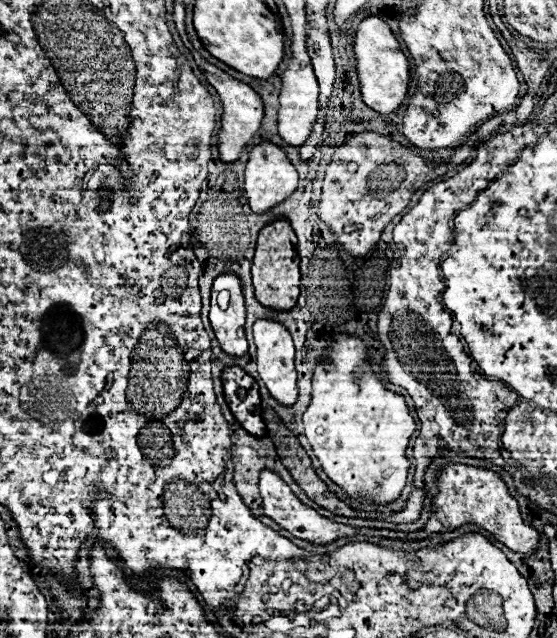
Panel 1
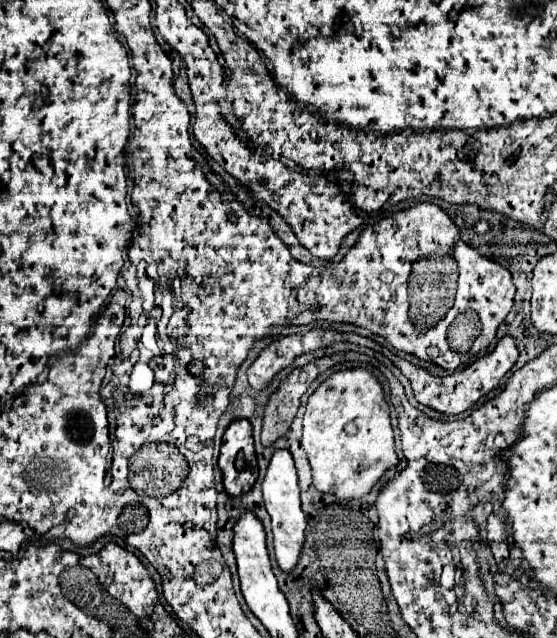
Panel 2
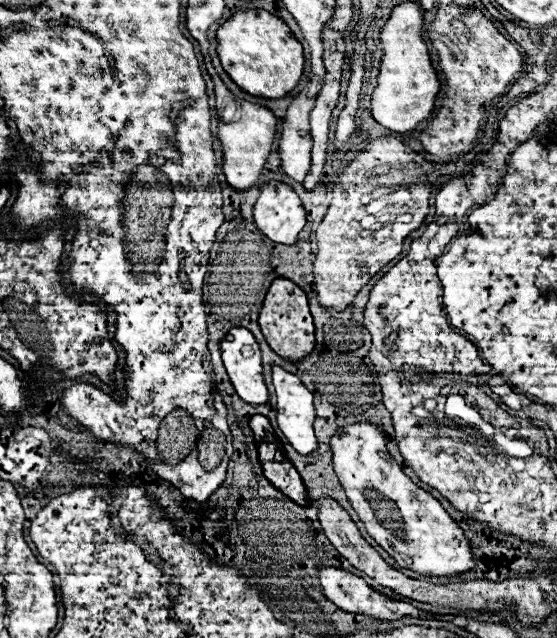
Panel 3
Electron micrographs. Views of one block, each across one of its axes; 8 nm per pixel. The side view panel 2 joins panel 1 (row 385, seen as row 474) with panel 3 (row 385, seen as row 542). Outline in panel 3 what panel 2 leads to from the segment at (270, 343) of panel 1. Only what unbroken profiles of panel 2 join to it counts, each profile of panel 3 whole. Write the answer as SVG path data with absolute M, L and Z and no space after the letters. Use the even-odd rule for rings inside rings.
M280 366L272 368L272 378L278 396L278 426L298 454L312 454L318 448L314 434L314 396L300 382L298 376L282 370Z

